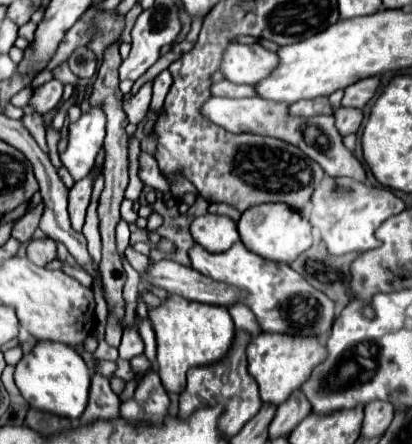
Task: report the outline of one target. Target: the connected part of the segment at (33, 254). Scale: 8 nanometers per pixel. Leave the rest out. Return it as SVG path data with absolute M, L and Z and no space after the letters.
M39 237L39 239L31 239L27 243L27 257L35 263L35 265L47 265L49 261L53 261L57 257L57 245L53 239L49 237Z

